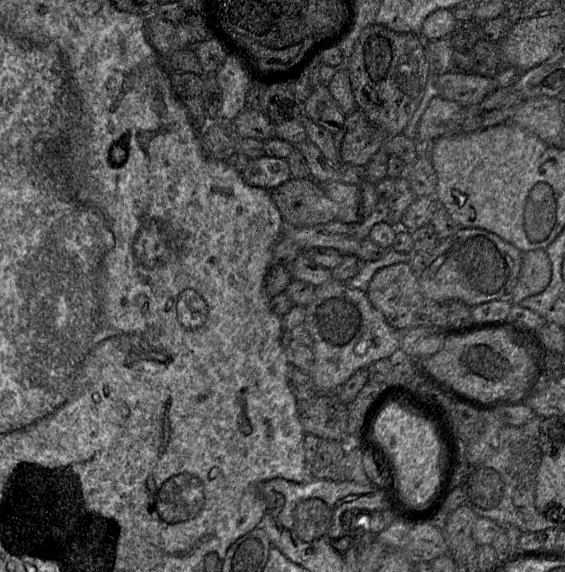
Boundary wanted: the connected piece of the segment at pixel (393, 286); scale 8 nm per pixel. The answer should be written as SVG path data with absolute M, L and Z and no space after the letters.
M399 262L378 270L366 294L372 305L395 329L413 327L415 315L426 301L421 294L418 279L407 262Z

